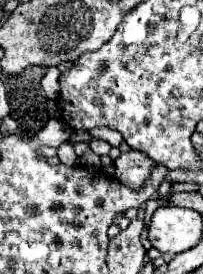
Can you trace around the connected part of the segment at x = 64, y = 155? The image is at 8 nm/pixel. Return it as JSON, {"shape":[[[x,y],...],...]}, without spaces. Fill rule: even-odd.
{"shape":[[[64,142],[60,148],[58,148],[58,158],[62,164],[68,164],[68,166],[76,166],[78,164],[78,156],[74,154],[74,148],[70,142]]]}

